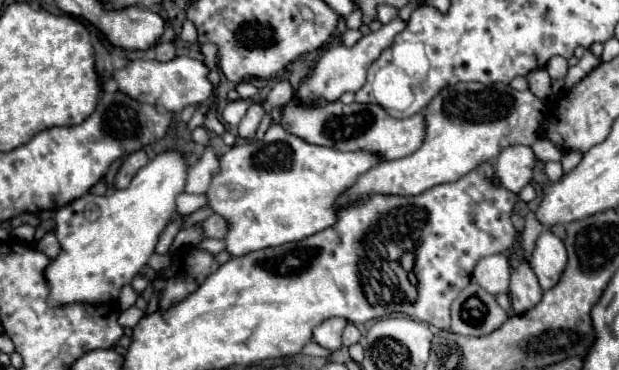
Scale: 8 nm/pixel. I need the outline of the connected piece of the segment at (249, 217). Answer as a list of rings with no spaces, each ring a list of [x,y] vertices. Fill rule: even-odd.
[[[272,125],[262,143],[260,141],[246,141],[242,145],[234,145],[226,155],[220,157],[220,173],[212,179],[208,189],[208,205],[214,213],[220,213],[230,223],[226,235],[226,251],[234,257],[264,249],[264,247],[278,247],[290,241],[300,241],[310,237],[338,221],[338,207],[336,201],[346,189],[350,189],[356,179],[366,173],[368,169],[382,163],[378,153],[358,149],[358,151],[338,151],[334,147],[322,147],[308,143],[292,133],[288,133],[282,125]]]

